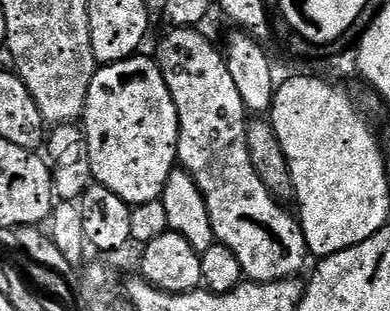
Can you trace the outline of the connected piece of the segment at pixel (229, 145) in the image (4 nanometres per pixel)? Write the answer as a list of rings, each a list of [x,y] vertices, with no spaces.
[[[171,27],[164,37],[158,38],[159,46],[154,55],[153,60],[159,64],[161,75],[165,79],[165,87],[169,87],[169,95],[173,95],[173,103],[177,107],[177,119],[179,120],[179,155],[178,164],[190,173],[191,178],[197,183],[199,190],[203,192],[205,203],[209,207],[209,223],[213,223],[213,235],[216,242],[225,247],[229,247],[229,251],[233,251],[233,255],[237,255],[237,263],[241,263],[243,268],[243,276],[248,281],[283,281],[287,277],[295,277],[303,269],[303,264],[309,261],[307,252],[307,244],[305,243],[305,235],[303,229],[299,226],[296,214],[294,212],[286,213],[282,209],[284,207],[281,201],[274,197],[264,183],[261,177],[254,170],[253,162],[250,159],[249,147],[244,137],[245,118],[248,116],[247,108],[243,105],[241,95],[237,95],[237,91],[233,89],[233,75],[229,75],[229,67],[227,66],[227,58],[222,48],[215,49],[215,45],[206,37],[198,28],[195,27]]]

